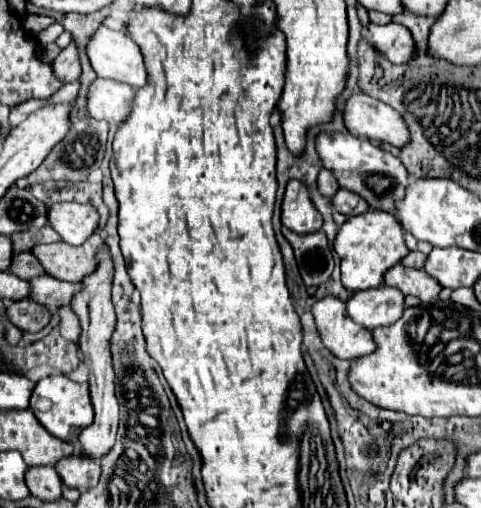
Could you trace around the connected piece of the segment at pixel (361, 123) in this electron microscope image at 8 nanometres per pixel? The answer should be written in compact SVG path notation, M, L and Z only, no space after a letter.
M356 94L346 102L344 122L352 134L388 142L400 150L410 140L410 130L400 112L366 94Z

